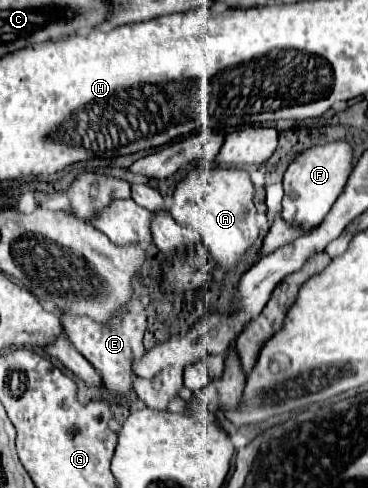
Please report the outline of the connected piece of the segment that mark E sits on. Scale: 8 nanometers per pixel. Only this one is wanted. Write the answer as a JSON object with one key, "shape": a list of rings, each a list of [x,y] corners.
{"shape":[[[139,284],[137,288],[133,288],[133,292],[137,292],[137,300],[133,300],[129,308],[123,308],[121,320],[109,320],[109,324],[97,324],[87,316],[73,316],[69,312],[59,312],[59,320],[61,324],[65,324],[65,336],[95,366],[95,370],[101,372],[101,378],[113,396],[129,394],[133,386],[131,360],[139,358],[145,352],[143,334],[147,328],[147,316],[145,316],[145,306],[141,304],[141,292],[145,292],[145,288],[141,288]]]}

